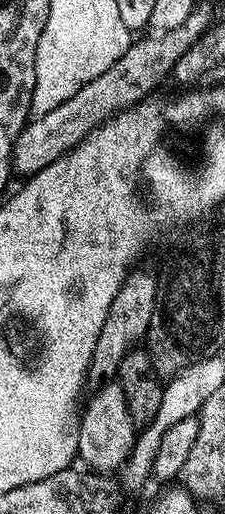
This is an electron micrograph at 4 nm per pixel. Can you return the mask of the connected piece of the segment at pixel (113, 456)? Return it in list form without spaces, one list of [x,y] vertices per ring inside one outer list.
[[[104,381],[92,395],[88,404],[83,404],[78,419],[78,459],[85,468],[96,473],[116,473],[130,457],[138,434],[137,424],[132,422],[130,409],[126,405],[126,393],[122,393],[119,382]]]

